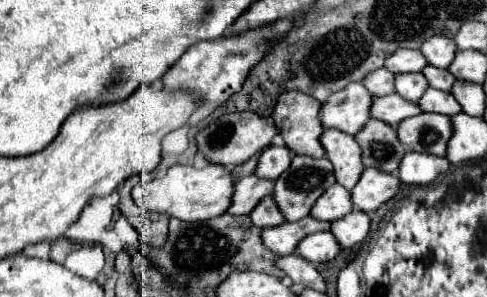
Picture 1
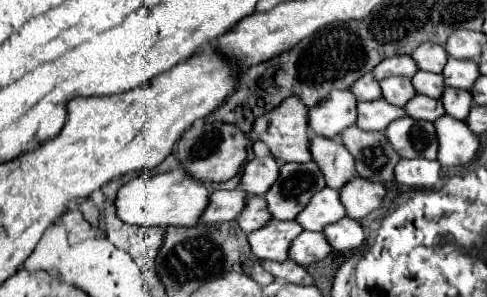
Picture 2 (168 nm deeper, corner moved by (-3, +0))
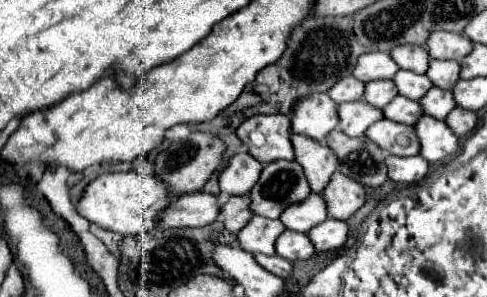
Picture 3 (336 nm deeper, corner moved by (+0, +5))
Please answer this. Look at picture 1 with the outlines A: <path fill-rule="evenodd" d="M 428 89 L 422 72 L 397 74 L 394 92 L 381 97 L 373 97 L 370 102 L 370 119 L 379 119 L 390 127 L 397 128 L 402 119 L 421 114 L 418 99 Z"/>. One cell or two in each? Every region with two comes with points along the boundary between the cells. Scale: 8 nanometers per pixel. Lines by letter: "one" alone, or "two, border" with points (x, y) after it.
A: two, border (394, 92), (406, 99), (417, 104)

